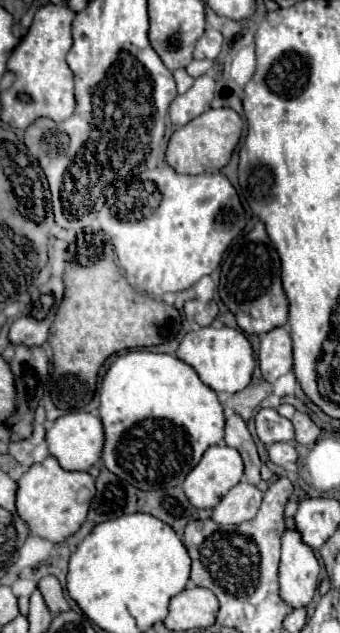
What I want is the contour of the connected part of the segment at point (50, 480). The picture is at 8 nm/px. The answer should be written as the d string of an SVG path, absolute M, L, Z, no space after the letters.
M48 455L44 461L34 463L18 481L16 509L34 535L52 543L62 543L64 539L74 535L86 521L94 493L96 487L90 473L64 471L58 465L58 461L52 455Z

